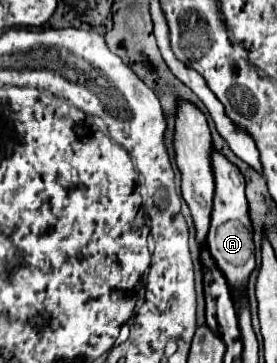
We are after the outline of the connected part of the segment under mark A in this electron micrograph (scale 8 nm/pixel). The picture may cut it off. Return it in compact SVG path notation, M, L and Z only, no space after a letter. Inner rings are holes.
M218 151L212 153L212 169L216 179L216 193L214 193L214 209L212 209L212 225L208 233L208 251L212 259L216 261L218 269L222 269L222 275L226 277L226 283L230 285L230 295L234 297L234 303L242 301L248 291L248 279L250 273L256 269L256 247L254 247L254 227L250 219L250 209L244 193L244 177L238 167L234 167L224 155Z

